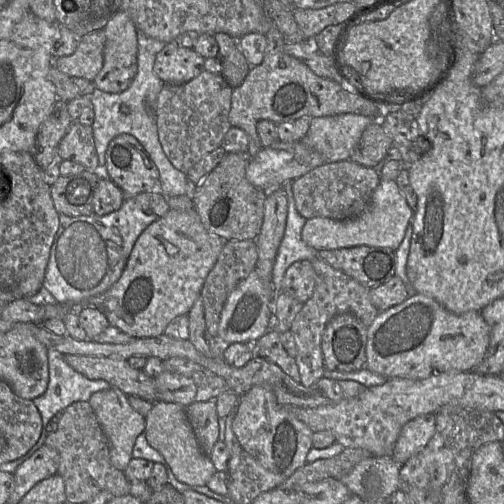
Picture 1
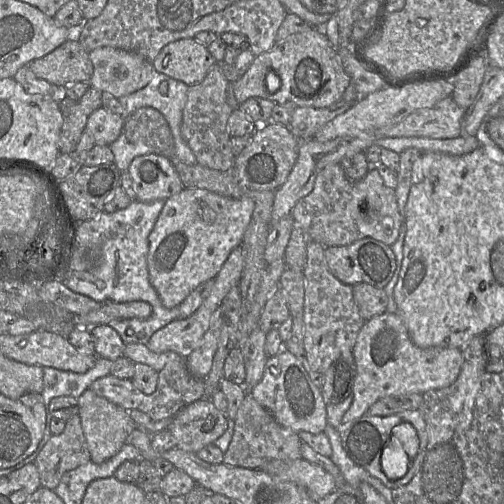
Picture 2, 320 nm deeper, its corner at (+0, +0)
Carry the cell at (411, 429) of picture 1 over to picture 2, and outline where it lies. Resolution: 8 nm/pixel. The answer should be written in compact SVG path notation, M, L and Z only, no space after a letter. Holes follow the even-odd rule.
M418 409L406 410L386 417L364 415L346 425L340 424L339 428L337 429L342 445L350 459L355 464L364 468L371 476L379 479L389 489L404 486L414 477L414 459L410 462L407 473L398 480L393 481L388 479L381 469L382 449L392 436L392 429L401 423L410 423L415 428L419 438L418 451L424 451L428 443L428 432L427 425Z

